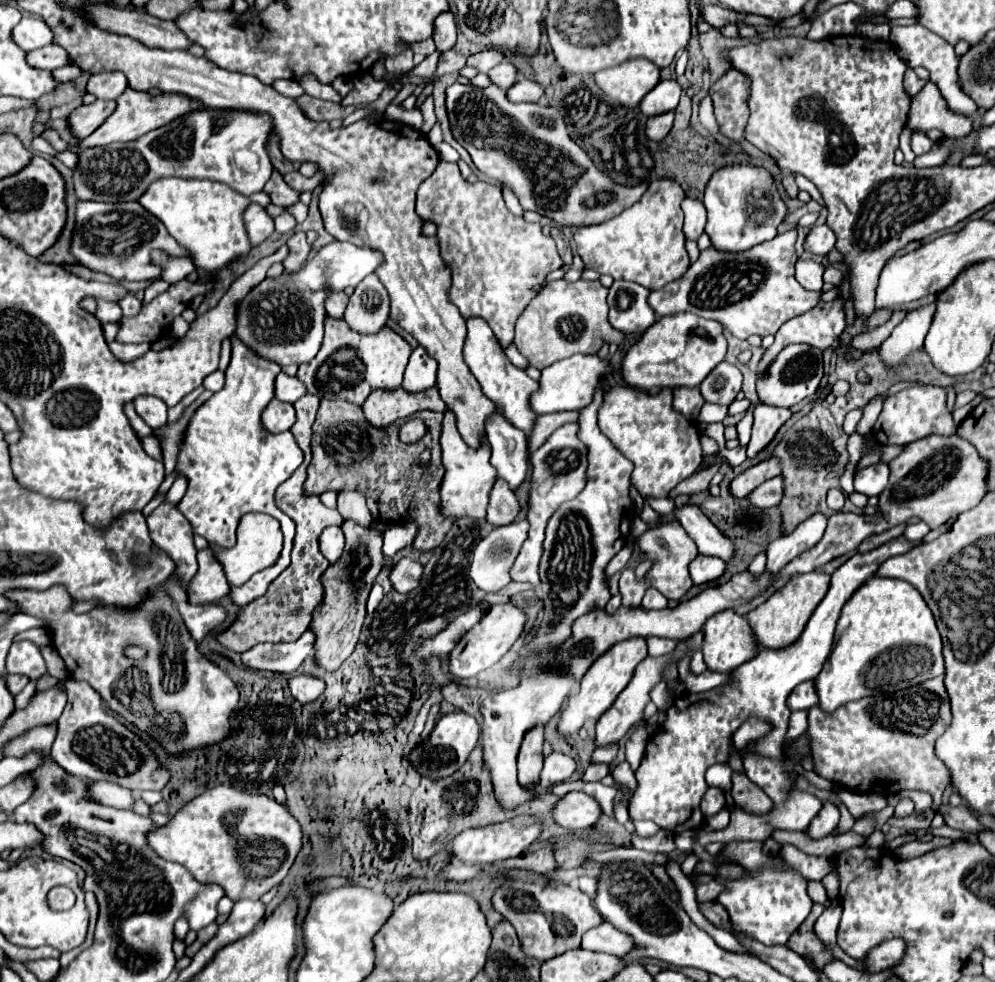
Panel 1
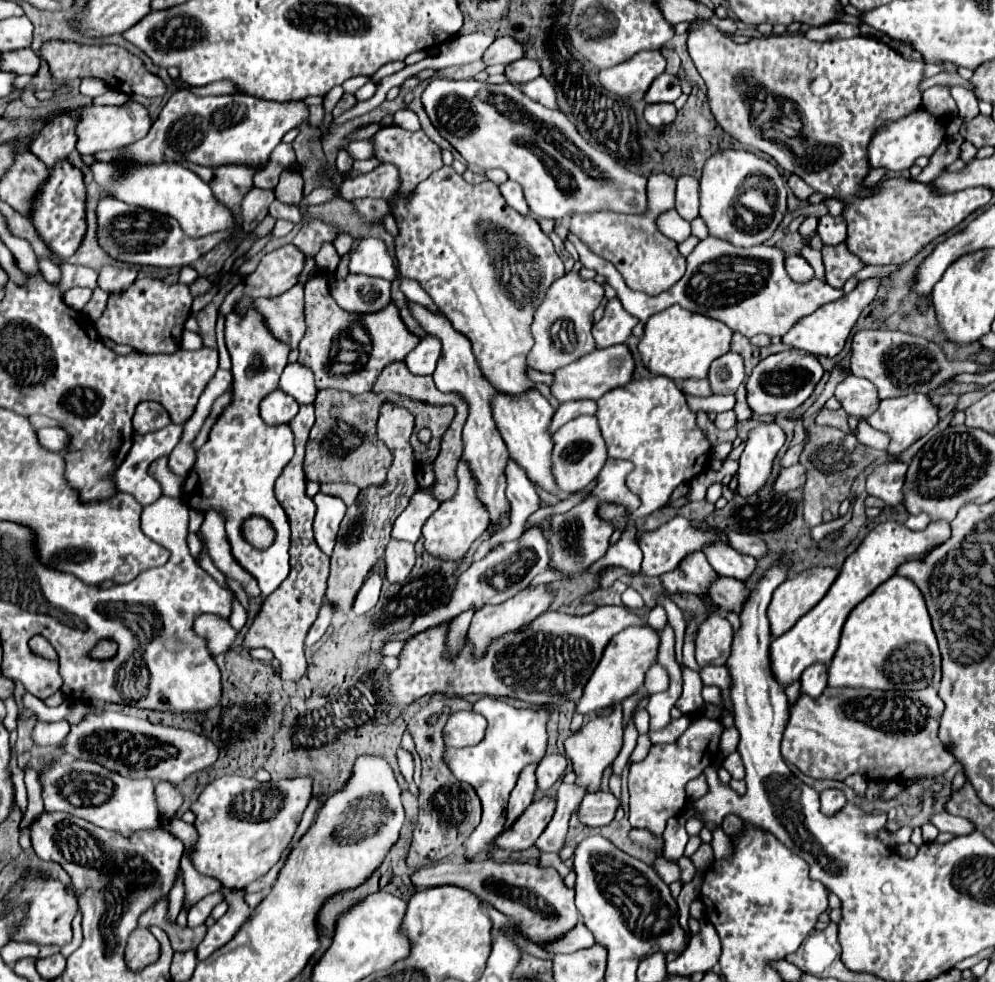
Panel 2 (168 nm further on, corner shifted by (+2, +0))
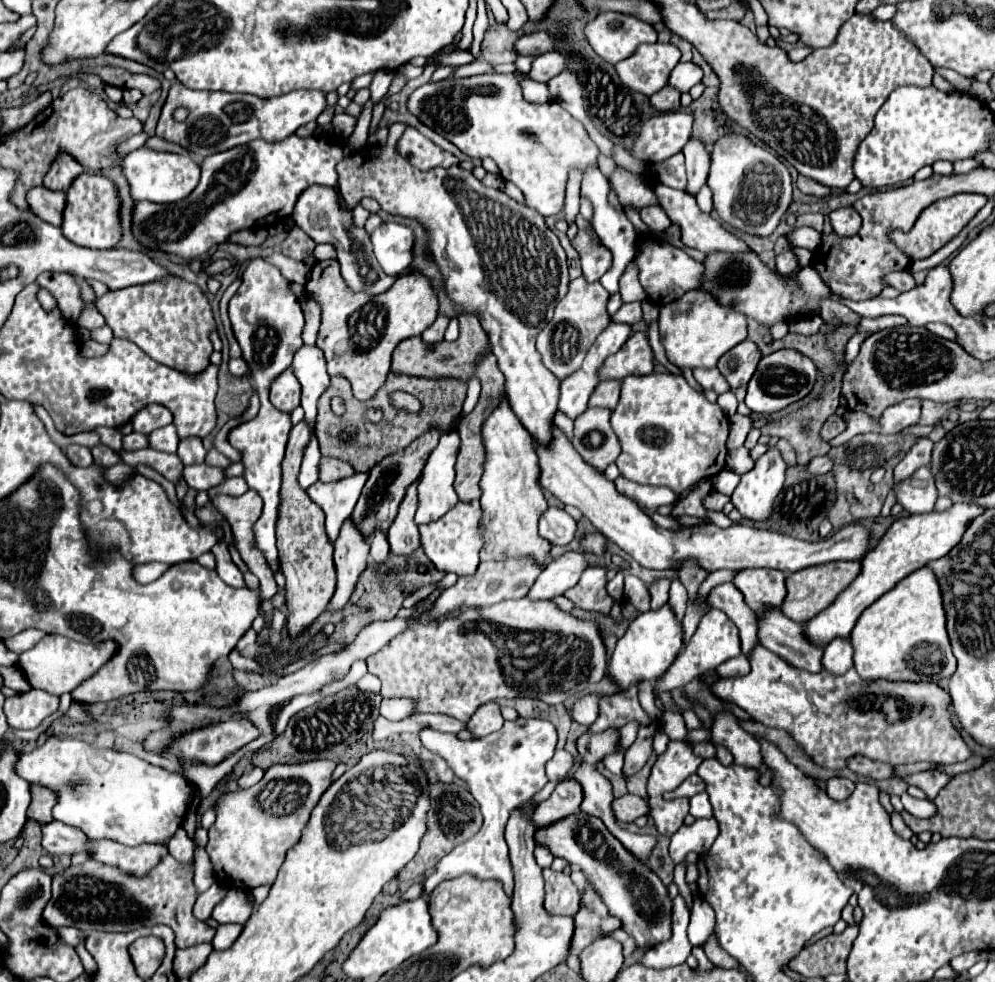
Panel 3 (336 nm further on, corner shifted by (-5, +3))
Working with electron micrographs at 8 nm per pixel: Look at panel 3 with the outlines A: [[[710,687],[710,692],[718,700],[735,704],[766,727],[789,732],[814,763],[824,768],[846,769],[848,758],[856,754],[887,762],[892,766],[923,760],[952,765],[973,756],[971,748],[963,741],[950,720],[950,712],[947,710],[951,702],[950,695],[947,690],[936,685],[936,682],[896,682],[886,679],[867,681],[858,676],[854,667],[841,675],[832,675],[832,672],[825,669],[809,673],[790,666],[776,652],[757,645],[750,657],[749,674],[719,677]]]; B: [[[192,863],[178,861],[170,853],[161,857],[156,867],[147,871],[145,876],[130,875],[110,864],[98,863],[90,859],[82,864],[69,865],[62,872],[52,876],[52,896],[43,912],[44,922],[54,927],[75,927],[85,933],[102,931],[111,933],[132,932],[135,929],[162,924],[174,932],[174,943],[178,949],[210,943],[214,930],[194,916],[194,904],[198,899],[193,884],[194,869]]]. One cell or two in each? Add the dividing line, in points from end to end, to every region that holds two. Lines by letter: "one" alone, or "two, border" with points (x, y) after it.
A: one
B: one

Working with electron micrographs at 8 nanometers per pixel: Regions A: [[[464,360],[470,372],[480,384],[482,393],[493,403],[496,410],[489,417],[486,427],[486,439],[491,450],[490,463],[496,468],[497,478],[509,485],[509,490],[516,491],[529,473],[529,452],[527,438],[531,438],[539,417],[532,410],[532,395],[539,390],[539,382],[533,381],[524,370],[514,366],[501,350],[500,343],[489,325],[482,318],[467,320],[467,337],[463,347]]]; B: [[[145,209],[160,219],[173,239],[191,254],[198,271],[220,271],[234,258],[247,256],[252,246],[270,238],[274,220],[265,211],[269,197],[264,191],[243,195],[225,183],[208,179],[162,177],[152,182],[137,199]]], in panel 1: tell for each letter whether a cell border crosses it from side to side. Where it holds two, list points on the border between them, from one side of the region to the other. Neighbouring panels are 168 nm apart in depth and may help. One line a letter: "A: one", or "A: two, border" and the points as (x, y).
A: two, border (496, 408), (500, 415), (526, 438)
B: two, border (264, 208), (260, 204), (252, 203), (242, 215), (244, 228), (251, 246)

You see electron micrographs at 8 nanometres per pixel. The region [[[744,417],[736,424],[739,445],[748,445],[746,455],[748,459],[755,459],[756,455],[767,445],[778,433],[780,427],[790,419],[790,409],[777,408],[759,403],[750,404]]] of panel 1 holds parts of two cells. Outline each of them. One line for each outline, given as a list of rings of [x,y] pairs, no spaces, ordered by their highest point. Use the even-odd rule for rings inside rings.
[[[765,403],[757,404],[753,412],[752,435],[746,449],[748,459],[755,459],[762,449],[771,444],[780,427],[793,415],[790,409],[777,408]]]
[[[750,404],[750,407],[746,410],[747,412],[744,414],[744,417],[742,417],[740,422],[736,424],[740,446],[747,445],[750,442],[752,425],[754,424],[754,409],[756,409],[756,405]]]

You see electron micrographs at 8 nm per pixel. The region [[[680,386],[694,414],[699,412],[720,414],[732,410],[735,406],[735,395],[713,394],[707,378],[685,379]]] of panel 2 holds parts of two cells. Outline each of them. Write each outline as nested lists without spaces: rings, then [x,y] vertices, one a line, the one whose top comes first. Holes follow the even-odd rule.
[[[707,378],[685,379],[685,381],[680,383],[680,386],[681,391],[687,396],[703,398],[713,395]]]
[[[713,394],[703,398],[686,395],[686,399],[694,414],[699,412],[720,414],[732,410],[736,403],[734,394]]]

